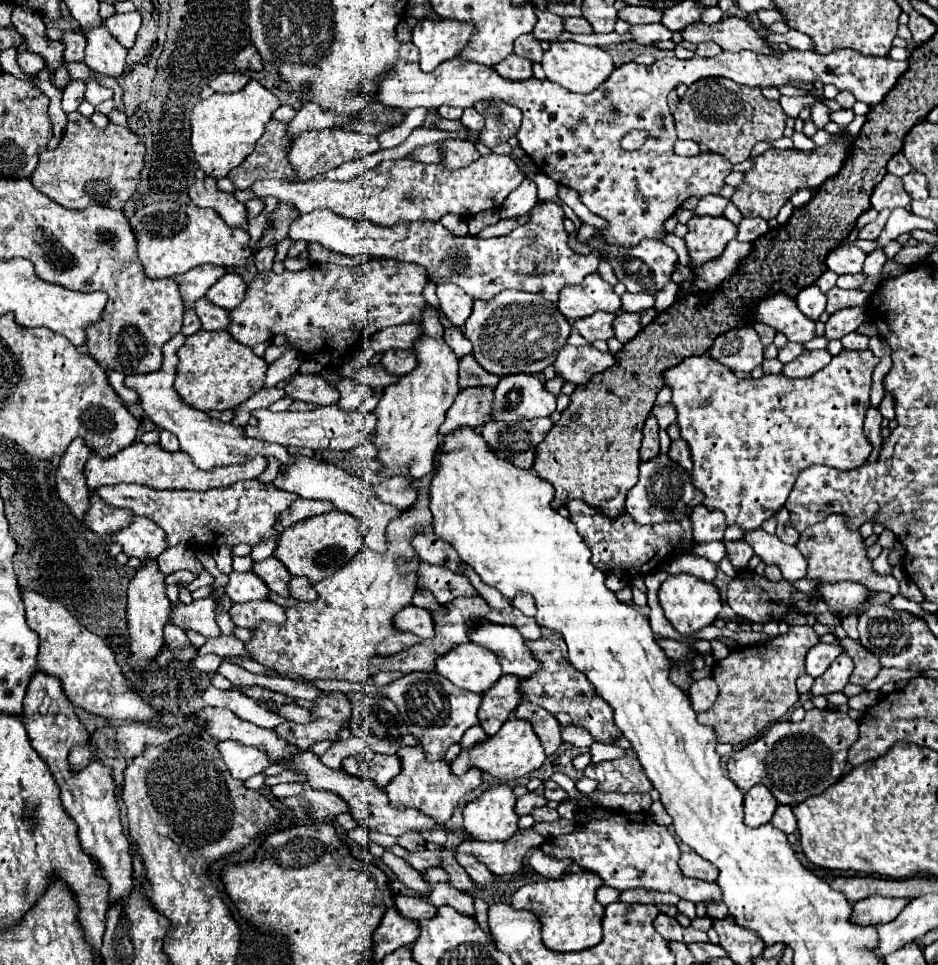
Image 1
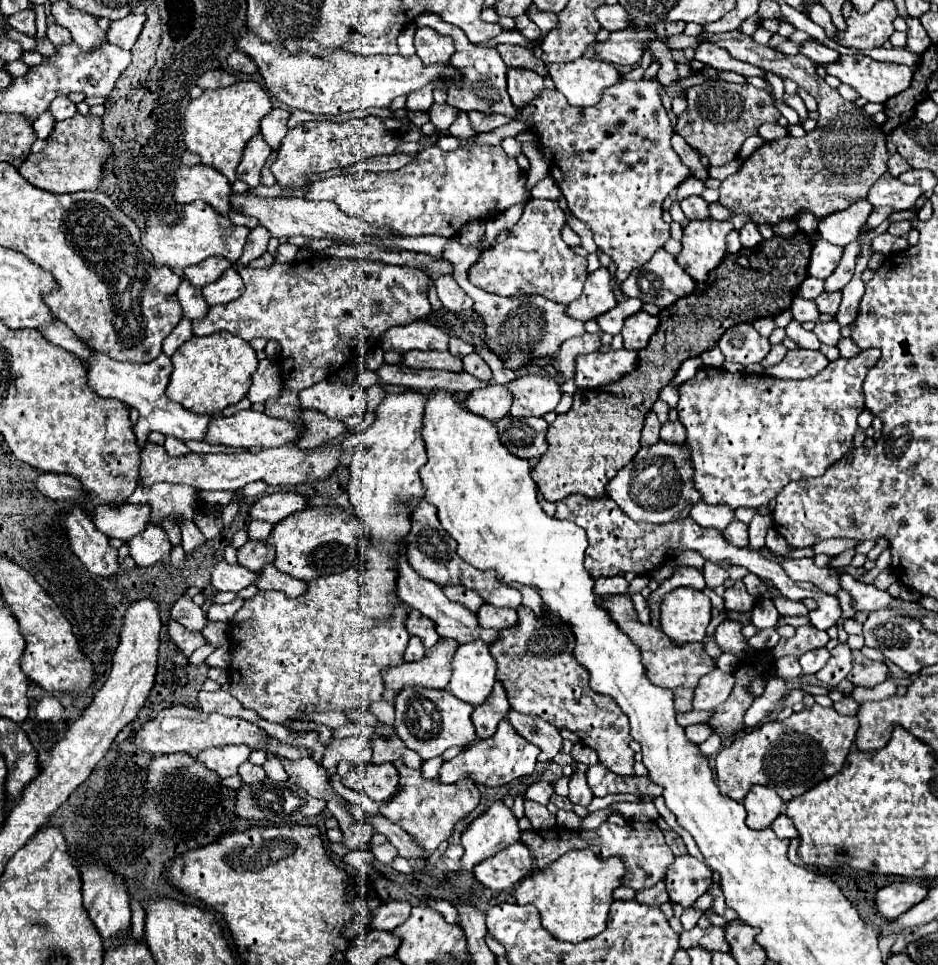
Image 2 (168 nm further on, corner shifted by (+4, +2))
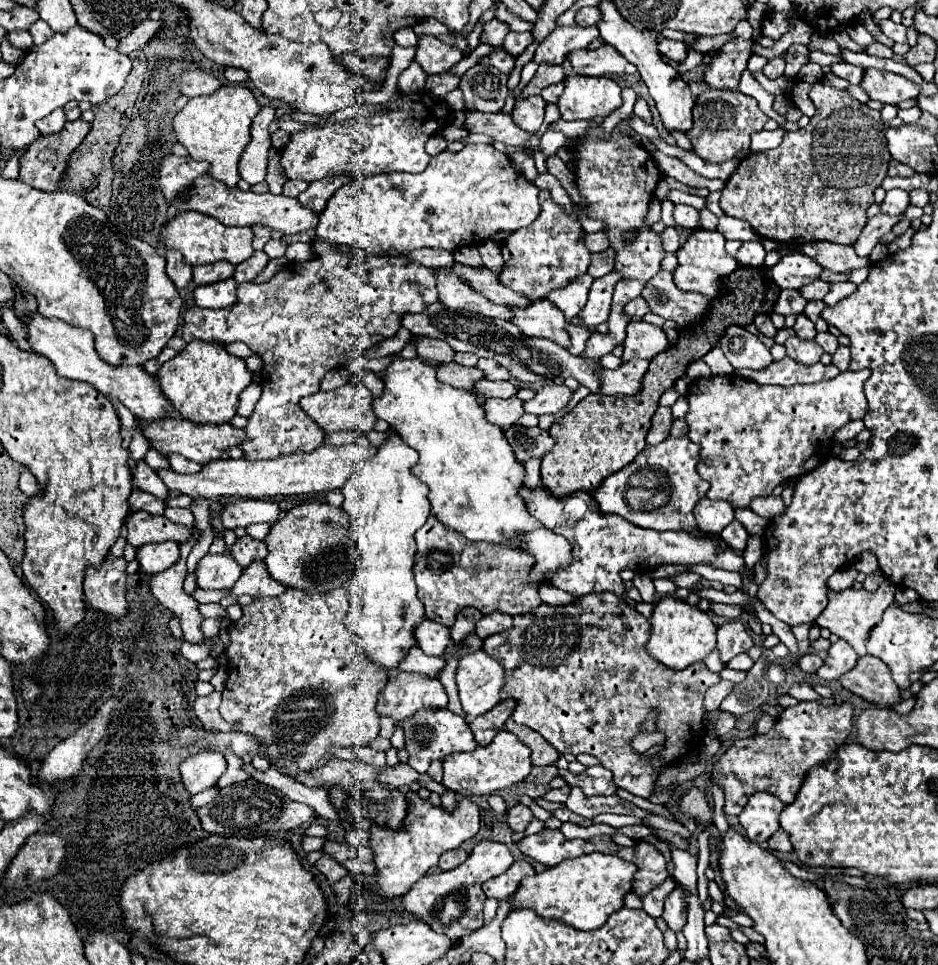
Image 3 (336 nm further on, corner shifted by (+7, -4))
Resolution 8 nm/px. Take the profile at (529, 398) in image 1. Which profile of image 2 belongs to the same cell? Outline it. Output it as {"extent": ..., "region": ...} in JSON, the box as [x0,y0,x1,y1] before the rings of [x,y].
{"extent":[506,375,572,417],"region":[[[520,375],[514,381],[506,383],[506,389],[512,393],[510,415],[514,417],[526,417],[526,415],[542,417],[554,409],[556,413],[566,413],[572,407],[572,395],[566,393],[562,395],[560,387],[552,377]]]}

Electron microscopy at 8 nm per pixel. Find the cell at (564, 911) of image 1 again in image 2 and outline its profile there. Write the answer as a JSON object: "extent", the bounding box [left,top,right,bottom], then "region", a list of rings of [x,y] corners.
{"extent":[514,849,624,941],"region":[[[590,849],[570,851],[554,865],[520,881],[514,891],[516,903],[532,903],[542,919],[542,927],[558,941],[586,941],[606,927],[608,907],[614,901],[612,891],[620,885],[624,865],[620,859],[598,859]]]}

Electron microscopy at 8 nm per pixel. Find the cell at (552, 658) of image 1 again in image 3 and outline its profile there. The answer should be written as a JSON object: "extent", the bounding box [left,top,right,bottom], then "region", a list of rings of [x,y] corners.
{"extent":[483,593,721,799],"region":[[[589,593],[587,597],[579,597],[561,607],[543,603],[531,613],[515,615],[511,629],[483,641],[483,651],[505,667],[505,687],[501,697],[517,701],[513,721],[537,731],[561,755],[589,753],[597,757],[601,765],[613,773],[617,787],[647,799],[655,791],[659,771],[653,769],[651,759],[643,759],[641,753],[631,747],[631,739],[639,733],[639,725],[647,719],[647,713],[655,709],[659,713],[657,731],[665,735],[665,749],[657,753],[663,763],[661,769],[681,761],[699,749],[707,733],[703,727],[703,717],[707,715],[703,695],[711,685],[721,681],[721,677],[711,673],[705,663],[695,663],[683,671],[667,669],[645,651],[647,637],[649,621],[629,603],[621,601],[615,593]]]}

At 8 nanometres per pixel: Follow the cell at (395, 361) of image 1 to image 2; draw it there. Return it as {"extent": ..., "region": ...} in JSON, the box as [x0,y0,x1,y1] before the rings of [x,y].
{"extent":[402,351,462,371],"region":[[[406,351],[402,353],[402,365],[412,369],[446,369],[446,371],[462,371],[462,361],[448,351]]]}

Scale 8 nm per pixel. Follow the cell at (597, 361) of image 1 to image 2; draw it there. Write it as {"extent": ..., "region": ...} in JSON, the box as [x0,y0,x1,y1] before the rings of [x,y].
{"extent":[574,351,638,389],"region":[[[594,351],[590,355],[578,355],[576,359],[576,375],[574,381],[584,389],[598,389],[618,377],[626,375],[636,367],[638,353],[636,351]]]}

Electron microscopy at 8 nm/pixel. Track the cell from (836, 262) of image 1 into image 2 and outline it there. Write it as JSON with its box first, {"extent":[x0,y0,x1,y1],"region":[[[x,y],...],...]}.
{"extent":[808,239,844,279],"region":[[[816,239],[814,247],[812,247],[812,255],[810,255],[808,273],[818,279],[828,279],[828,275],[834,273],[834,269],[840,263],[842,251],[844,251],[844,247],[832,245],[826,239]]]}

